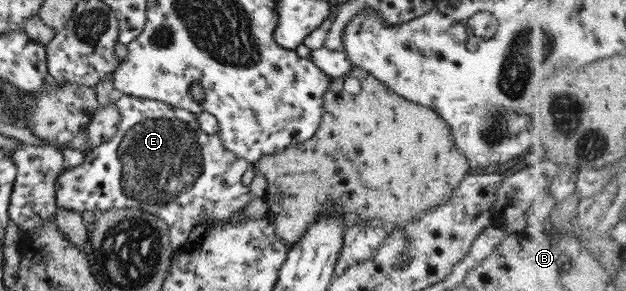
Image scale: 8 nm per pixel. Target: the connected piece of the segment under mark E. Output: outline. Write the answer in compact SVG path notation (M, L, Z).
M114 93L111 98L121 117L117 130L108 141L86 149L79 165L61 170L55 179L55 205L76 213L91 211L99 214L108 209L130 208L158 216L168 226L171 262L188 242L193 227L203 223L202 218L205 222L223 224L243 211L252 195L248 186L242 185L241 175L250 163L224 149L217 134L200 131L196 115L185 109L119 93Z

